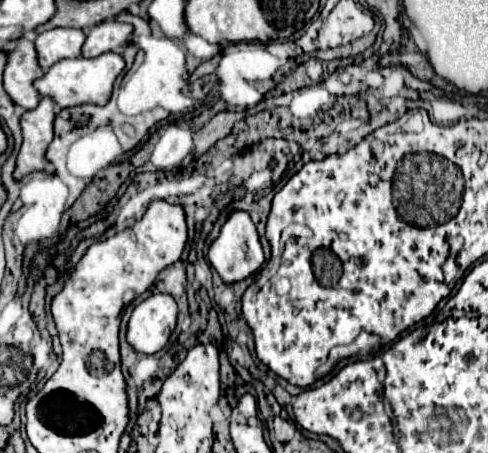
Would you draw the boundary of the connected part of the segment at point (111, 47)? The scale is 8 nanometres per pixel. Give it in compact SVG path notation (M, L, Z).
M102 21L88 31L86 43L82 47L84 57L98 57L108 51L116 51L130 41L134 27L120 21Z

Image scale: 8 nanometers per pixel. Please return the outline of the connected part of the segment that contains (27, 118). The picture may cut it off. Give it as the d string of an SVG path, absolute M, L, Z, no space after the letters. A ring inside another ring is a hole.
M42 97L36 109L26 111L20 117L24 143L20 147L18 163L14 171L16 181L24 179L34 171L44 171L46 149L54 137L52 133L54 117L56 117L56 111L54 111L54 101L50 97Z

